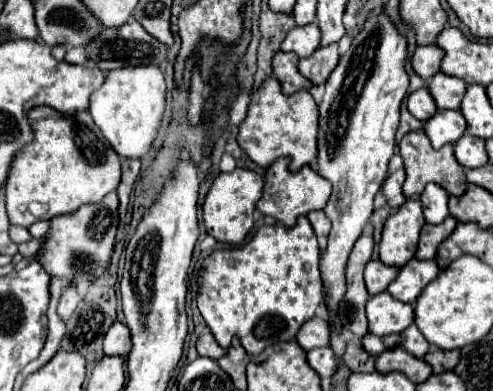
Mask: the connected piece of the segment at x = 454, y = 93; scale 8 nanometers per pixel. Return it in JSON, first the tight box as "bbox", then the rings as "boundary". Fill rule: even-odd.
{"bbox":[428,72,466,110],"boundary":[[[438,72],[432,76],[432,82],[428,82],[428,90],[440,110],[460,110],[460,102],[466,94],[466,82]]]}

